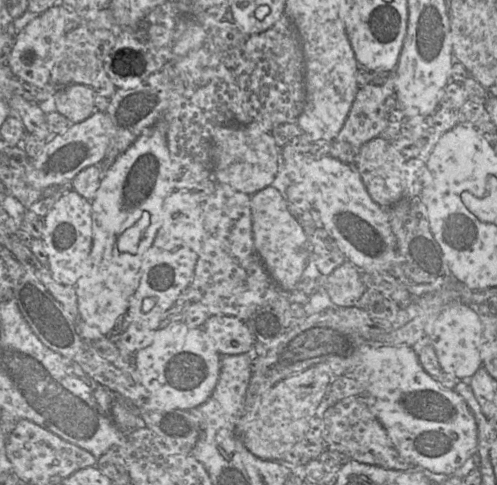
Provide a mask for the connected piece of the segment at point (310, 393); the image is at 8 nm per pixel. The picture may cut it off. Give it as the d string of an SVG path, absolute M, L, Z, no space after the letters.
M317 364L277 382L259 397L244 418L240 416L237 435L243 445L263 460L281 461L286 452L305 439L309 423L316 416L332 379L330 367Z

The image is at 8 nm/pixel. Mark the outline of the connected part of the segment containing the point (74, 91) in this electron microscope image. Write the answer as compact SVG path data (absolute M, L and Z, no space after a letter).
M71 84L54 94L56 110L72 124L87 119L95 111L95 91L83 84Z

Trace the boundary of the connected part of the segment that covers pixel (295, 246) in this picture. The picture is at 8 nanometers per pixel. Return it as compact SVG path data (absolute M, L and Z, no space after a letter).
M268 186L250 198L254 248L272 280L284 291L295 289L309 256L309 240L302 226L291 215L285 197Z

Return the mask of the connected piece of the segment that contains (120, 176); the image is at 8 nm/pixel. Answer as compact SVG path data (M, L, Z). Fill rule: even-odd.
M159 121L150 129L143 132L134 143L121 155L119 155L115 161L110 165L106 173L101 173L100 186L96 192L92 203L92 248L89 259L87 261L87 269L85 273L78 280L75 285L78 301L78 332L85 341L91 341L93 339L106 338L106 335L114 328L115 324L125 316L128 311L130 299L138 287L140 271L139 268L144 261L144 257L151 247L157 230L162 224L162 211L164 200L174 191L173 181L173 165L170 158L170 153L167 145L166 138L166 126L164 121Z

